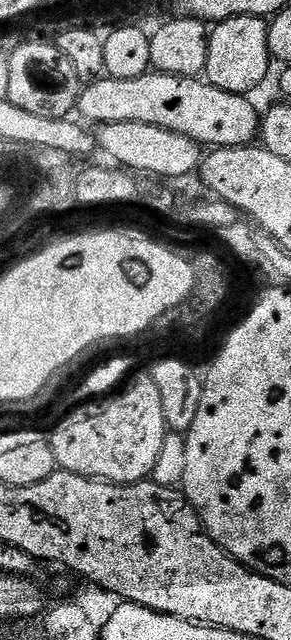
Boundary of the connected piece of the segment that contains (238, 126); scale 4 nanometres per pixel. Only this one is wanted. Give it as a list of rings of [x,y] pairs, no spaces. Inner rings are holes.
[[[157,72],[145,74],[136,80],[116,80],[103,76],[87,86],[90,87],[87,90],[85,87],[79,93],[76,107],[77,117],[87,123],[156,124],[156,128],[180,132],[180,136],[193,138],[206,148],[248,146],[260,134],[260,114],[254,111],[247,95],[222,91],[198,76],[181,78]]]

